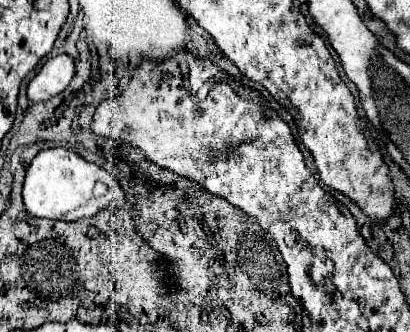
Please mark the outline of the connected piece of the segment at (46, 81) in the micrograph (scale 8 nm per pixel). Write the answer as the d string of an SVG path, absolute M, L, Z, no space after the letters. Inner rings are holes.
M58 54L48 60L42 70L28 82L28 98L32 102L46 102L60 94L74 76L74 60L66 54Z

